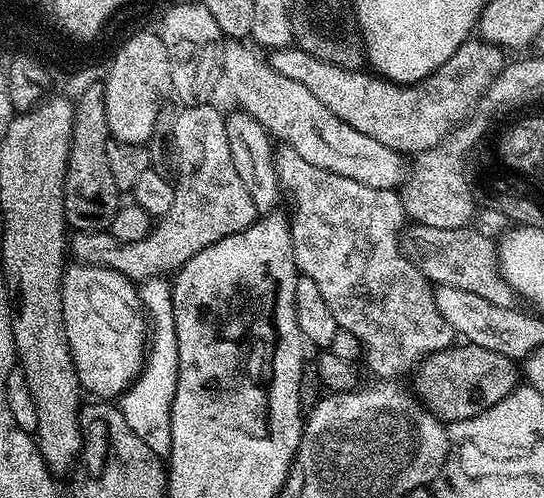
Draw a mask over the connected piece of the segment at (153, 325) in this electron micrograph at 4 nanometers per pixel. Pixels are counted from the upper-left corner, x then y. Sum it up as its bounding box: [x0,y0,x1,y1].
[117,276,178,456]

